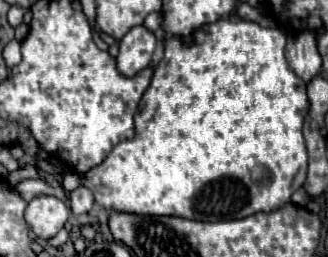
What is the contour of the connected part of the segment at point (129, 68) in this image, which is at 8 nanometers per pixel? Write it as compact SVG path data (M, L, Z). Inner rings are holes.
M136 25L134 29L130 29L130 33L122 37L120 53L116 57L120 73L126 77L132 77L144 67L148 67L152 61L156 43L158 43L156 35L144 25Z

